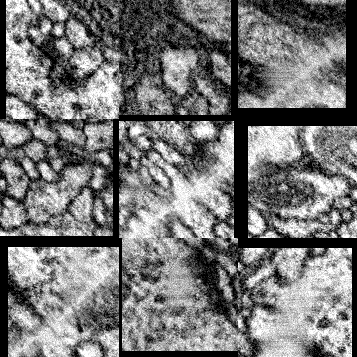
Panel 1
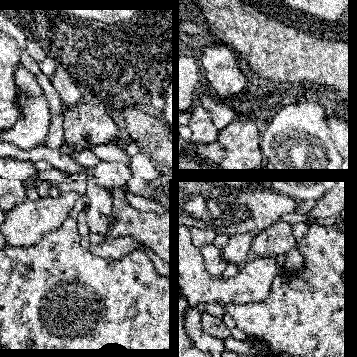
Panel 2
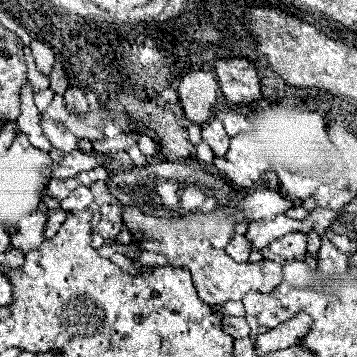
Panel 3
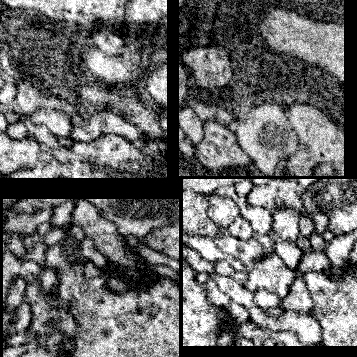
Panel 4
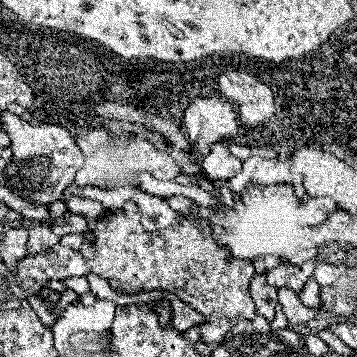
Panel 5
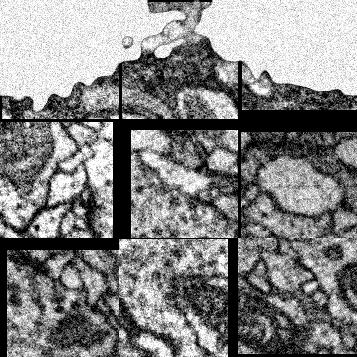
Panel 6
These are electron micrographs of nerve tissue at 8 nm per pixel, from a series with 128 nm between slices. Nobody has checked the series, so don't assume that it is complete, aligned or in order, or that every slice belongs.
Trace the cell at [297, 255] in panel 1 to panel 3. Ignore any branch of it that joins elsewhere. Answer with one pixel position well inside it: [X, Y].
[216, 277]

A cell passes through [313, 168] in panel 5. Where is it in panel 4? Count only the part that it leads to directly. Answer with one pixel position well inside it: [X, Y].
[319, 140]

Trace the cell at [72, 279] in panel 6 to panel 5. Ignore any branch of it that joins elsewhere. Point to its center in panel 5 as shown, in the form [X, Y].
[76, 318]

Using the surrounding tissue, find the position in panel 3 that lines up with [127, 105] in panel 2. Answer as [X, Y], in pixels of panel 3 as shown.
[134, 95]

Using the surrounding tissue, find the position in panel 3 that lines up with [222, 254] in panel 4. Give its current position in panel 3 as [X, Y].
[226, 276]

